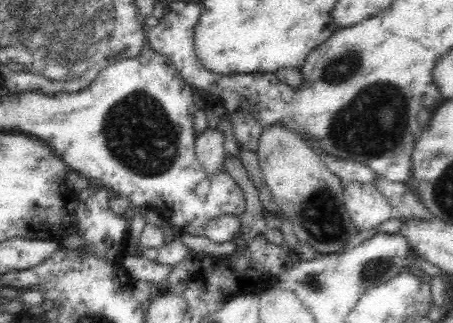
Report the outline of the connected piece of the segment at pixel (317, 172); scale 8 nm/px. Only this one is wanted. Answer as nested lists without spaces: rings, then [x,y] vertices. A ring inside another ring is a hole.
[[[268,126],[258,139],[256,155],[266,186],[278,208],[292,223],[298,241],[308,243],[319,255],[345,250],[344,242],[360,231],[350,221],[341,178],[324,167],[315,150],[292,130]]]

